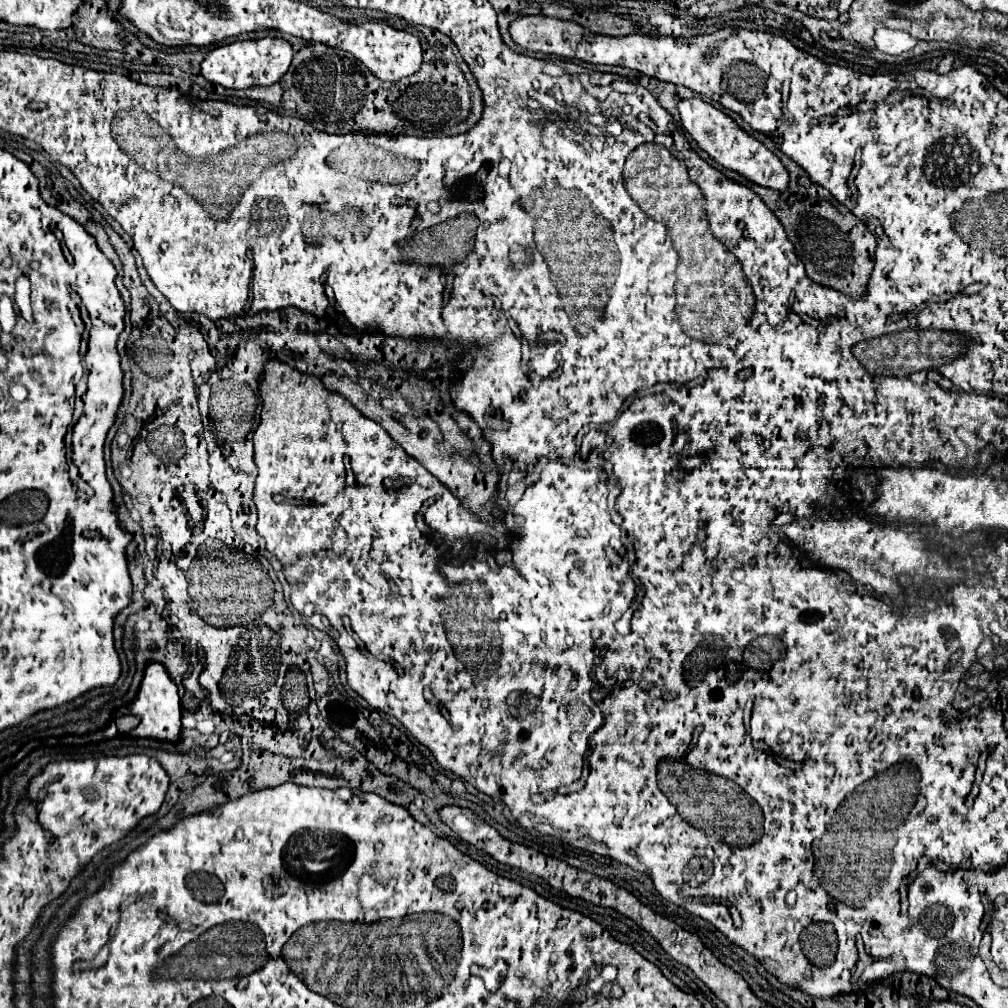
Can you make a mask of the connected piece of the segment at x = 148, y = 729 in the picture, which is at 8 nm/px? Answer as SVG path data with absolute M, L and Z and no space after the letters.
M148 662L144 668L144 678L138 688L136 698L118 708L122 714L136 714L140 716L140 724L134 730L134 736L138 738L158 738L158 740L170 740L178 742L180 738L180 728L182 728L182 714L180 714L180 698L178 698L178 688L174 680L168 676L168 670L160 662Z

